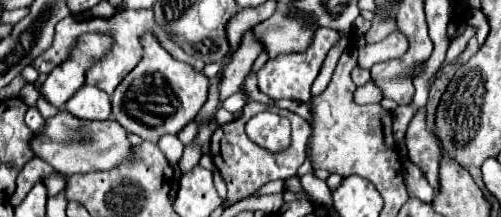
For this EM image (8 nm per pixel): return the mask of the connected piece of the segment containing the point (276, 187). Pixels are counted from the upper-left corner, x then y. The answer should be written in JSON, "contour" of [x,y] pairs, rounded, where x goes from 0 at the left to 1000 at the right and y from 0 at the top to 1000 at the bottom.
{"contour":[[[549,829],[523,857],[505,903],[537,899],[565,885],[567,829]]]}

